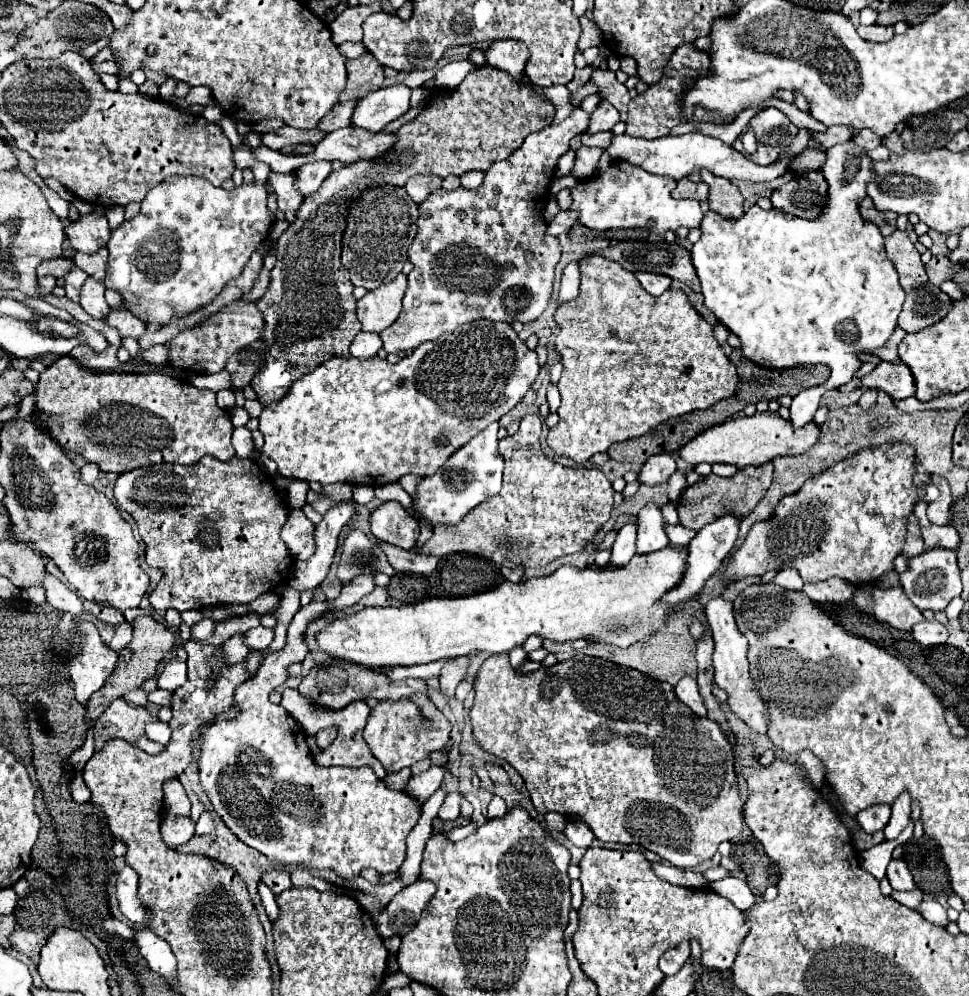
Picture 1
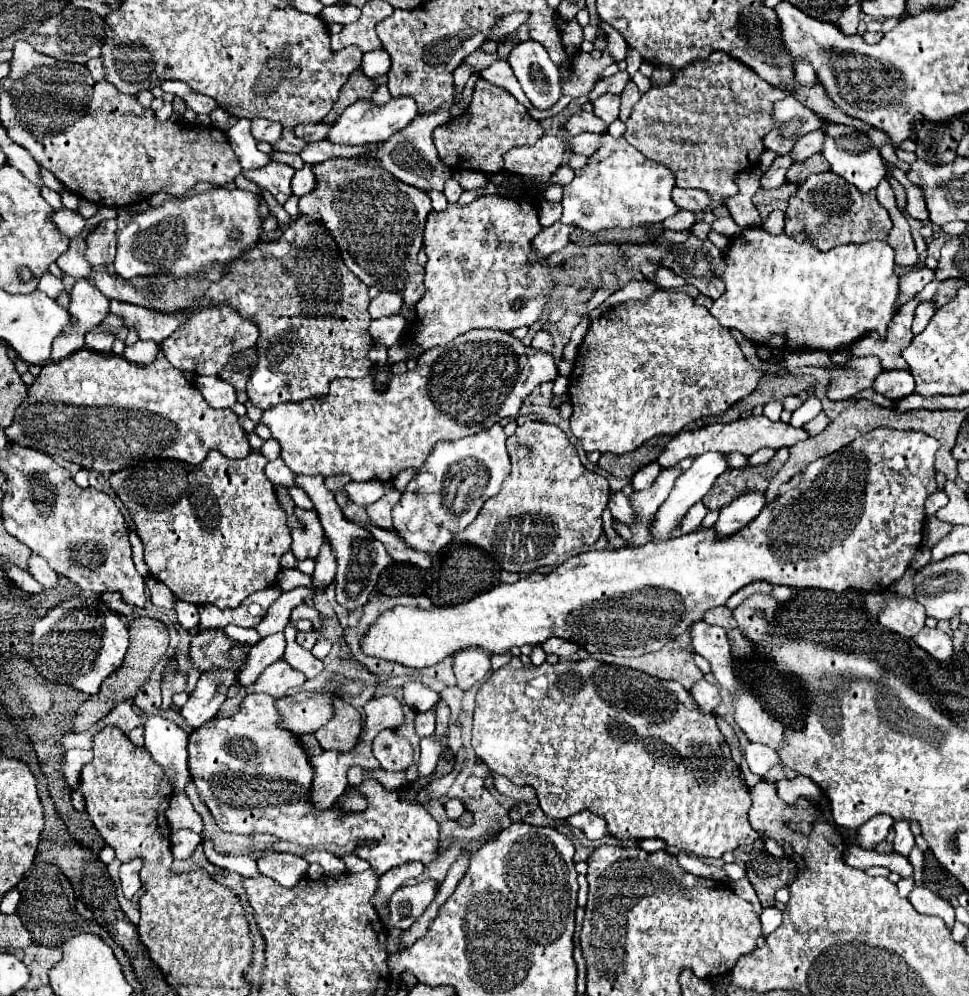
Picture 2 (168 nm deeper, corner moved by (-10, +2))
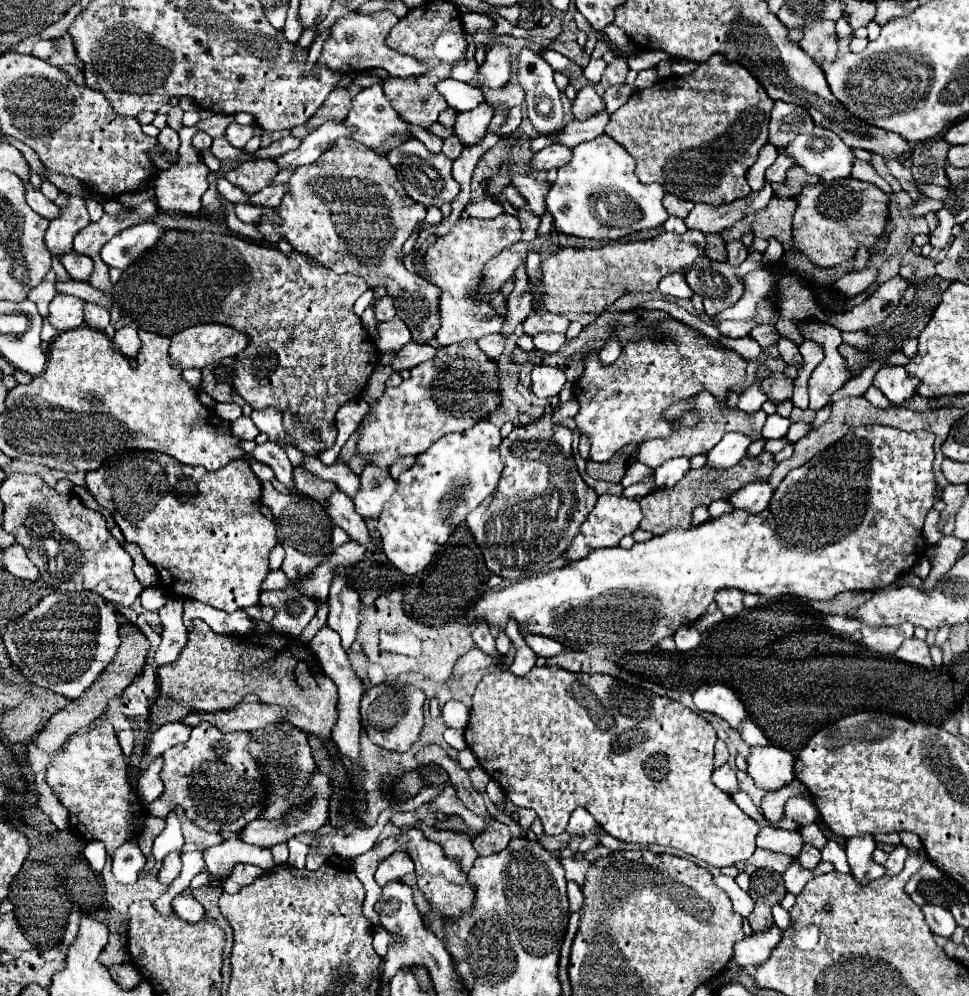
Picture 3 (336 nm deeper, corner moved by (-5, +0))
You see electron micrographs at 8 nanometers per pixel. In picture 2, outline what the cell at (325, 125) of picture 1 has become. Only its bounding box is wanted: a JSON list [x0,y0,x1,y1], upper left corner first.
[293,124,331,142]

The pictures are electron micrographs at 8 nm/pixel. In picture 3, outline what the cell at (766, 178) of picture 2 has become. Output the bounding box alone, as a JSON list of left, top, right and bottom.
[686,182,774,232]

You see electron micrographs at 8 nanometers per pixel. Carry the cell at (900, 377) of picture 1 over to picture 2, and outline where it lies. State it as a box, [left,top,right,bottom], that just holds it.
[827,356,883,400]

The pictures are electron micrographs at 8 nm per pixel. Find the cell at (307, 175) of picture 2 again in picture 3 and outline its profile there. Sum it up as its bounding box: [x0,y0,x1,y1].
[250,184,288,206]

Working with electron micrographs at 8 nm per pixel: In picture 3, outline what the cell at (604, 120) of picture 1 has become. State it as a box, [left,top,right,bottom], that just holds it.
[572,84,606,120]

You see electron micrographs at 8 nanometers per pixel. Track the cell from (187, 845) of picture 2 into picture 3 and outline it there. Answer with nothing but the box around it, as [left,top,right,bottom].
[158,850,182,884]

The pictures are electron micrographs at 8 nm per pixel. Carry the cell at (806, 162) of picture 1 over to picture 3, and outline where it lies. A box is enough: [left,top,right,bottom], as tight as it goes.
[772,166,820,198]

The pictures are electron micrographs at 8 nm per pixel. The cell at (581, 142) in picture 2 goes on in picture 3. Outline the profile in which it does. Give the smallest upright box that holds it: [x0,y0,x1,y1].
[532,144,572,170]

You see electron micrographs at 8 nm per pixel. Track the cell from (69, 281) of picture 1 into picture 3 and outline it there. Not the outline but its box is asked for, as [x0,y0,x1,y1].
[46,196,90,258]

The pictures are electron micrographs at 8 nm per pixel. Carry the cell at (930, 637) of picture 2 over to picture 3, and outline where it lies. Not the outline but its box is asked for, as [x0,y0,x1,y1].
[894,638,934,668]

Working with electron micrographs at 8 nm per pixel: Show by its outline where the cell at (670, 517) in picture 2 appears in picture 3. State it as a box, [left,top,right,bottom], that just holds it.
[706,432,750,470]

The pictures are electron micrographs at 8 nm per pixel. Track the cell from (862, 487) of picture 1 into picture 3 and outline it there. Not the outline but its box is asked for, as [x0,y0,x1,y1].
[466,426,936,658]

